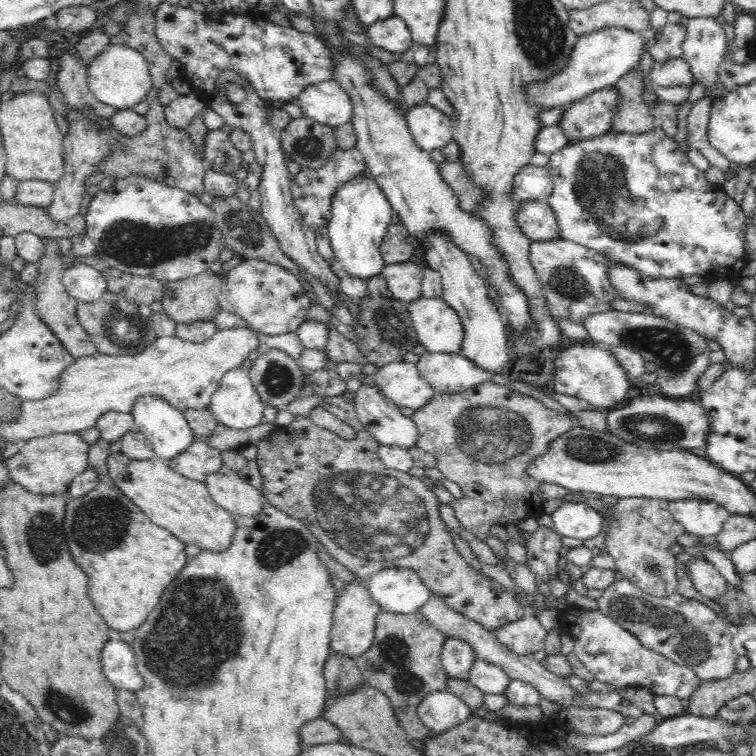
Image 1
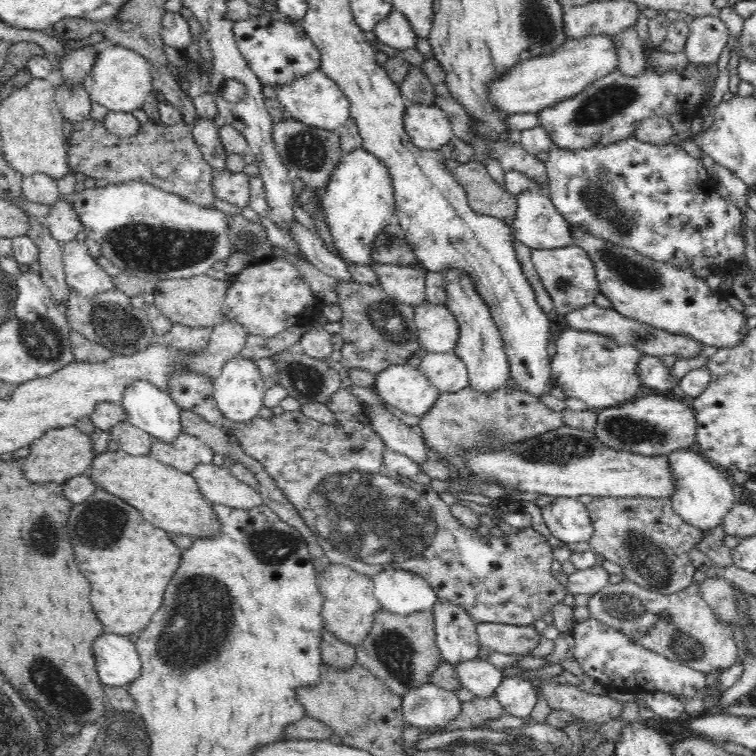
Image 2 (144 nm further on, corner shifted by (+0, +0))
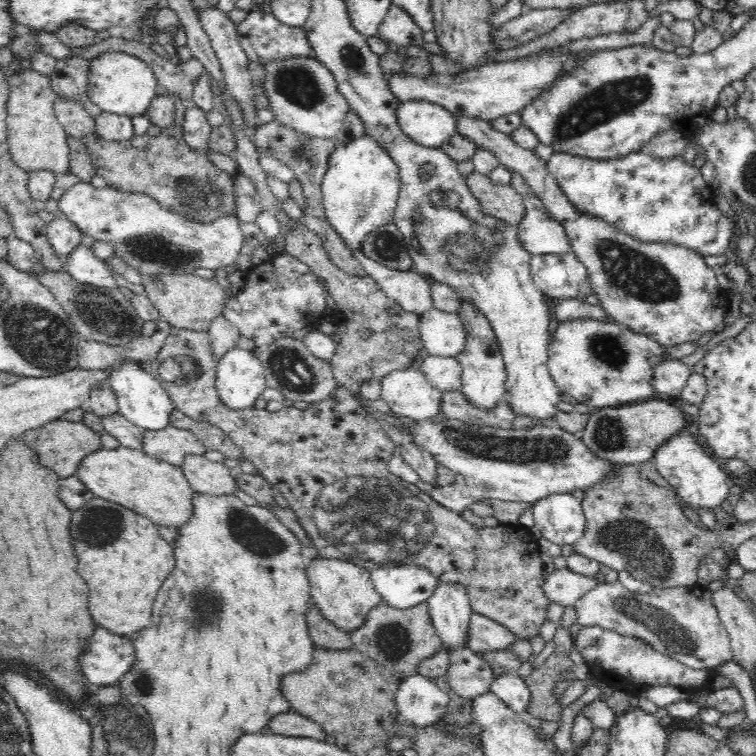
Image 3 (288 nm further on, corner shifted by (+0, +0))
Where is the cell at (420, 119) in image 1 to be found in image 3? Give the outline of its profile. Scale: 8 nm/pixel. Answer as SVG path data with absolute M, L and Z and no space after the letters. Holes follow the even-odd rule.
M400 102L396 116L402 132L412 142L430 150L442 148L442 144L458 132L456 116L434 102Z

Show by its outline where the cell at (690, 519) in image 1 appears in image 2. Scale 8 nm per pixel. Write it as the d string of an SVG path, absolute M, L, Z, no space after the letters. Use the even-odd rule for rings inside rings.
M690 448L674 450L666 456L670 472L672 472L672 484L674 484L674 494L672 494L672 506L674 512L682 516L684 522L690 526L696 526L700 530L714 530L728 514L728 510L734 506L736 496L732 482L728 480L726 472L722 468L716 468L708 462L698 452L692 452Z

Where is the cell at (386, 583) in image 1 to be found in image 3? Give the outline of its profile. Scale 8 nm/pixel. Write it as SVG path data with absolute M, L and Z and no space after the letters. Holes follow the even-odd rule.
M390 564L376 568L372 572L372 580L374 588L380 592L384 602L398 610L410 610L426 602L440 584L428 568L416 564L408 566Z

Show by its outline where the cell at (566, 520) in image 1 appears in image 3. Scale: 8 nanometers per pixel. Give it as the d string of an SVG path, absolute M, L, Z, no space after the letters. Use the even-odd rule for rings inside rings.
M554 494L542 498L532 506L532 510L536 520L534 528L540 530L546 540L558 546L572 546L578 538L584 536L586 516L582 502L572 494Z

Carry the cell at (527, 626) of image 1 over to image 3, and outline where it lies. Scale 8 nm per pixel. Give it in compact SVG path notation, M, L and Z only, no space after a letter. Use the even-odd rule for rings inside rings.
M472 612L468 632L466 632L466 646L474 650L476 654L490 652L490 650L504 650L510 648L510 644L516 638L496 620L490 620L488 616L482 616L478 612Z

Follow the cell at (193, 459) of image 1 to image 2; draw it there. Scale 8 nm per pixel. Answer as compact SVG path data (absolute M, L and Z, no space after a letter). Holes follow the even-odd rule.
M180 432L178 438L174 438L172 442L162 442L156 438L152 438L152 440L154 442L152 442L148 456L160 460L162 464L174 466L176 470L190 474L194 470L194 466L198 466L198 464L212 464L214 450L192 434Z

